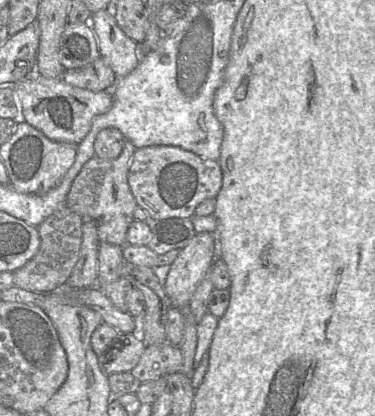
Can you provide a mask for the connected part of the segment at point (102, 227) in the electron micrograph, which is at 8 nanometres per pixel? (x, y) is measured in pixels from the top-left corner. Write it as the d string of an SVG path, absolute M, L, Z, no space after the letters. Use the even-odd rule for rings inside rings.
M125 140L121 154L112 160L93 156L75 177L65 199L65 206L81 218L91 218L97 224L97 236L100 243L110 243L124 247L127 230L134 221L133 213L138 206L128 184L128 172L134 145Z

